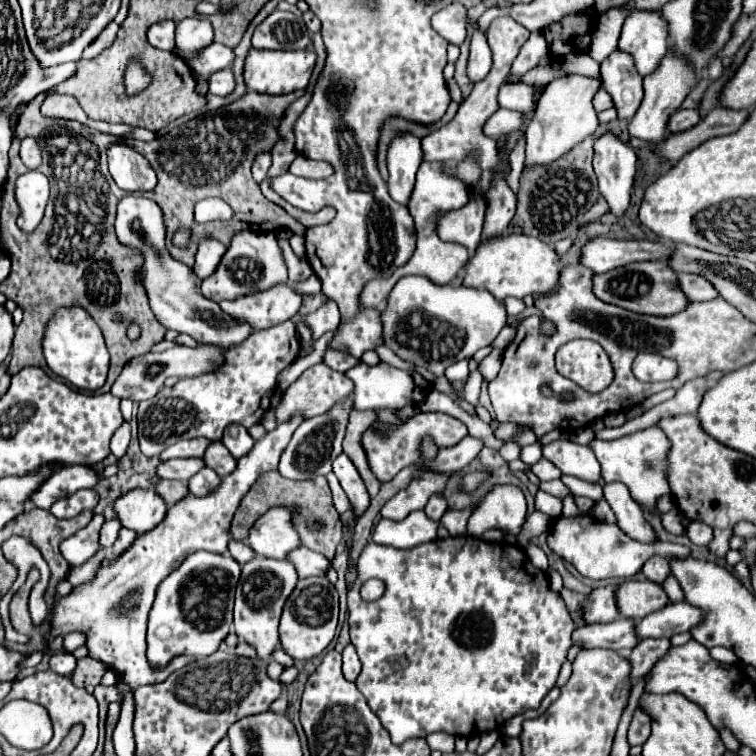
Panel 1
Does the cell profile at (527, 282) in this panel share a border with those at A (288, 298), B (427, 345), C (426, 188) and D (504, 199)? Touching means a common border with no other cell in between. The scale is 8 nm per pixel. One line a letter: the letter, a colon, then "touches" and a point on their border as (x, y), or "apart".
A: apart
B: touches (484, 289)
C: touches (467, 262)
D: touches (494, 237)

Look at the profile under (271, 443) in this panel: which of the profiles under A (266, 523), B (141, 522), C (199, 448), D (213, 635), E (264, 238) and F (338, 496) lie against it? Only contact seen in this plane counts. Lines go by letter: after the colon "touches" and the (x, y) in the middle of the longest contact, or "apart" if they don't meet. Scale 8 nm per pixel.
A: apart
B: touches (161, 521)
C: apart
D: touches (154, 599)
E: apart
F: apart

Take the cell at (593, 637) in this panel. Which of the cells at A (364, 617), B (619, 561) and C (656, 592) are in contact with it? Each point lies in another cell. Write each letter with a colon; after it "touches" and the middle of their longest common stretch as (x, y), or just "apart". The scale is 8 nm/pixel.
A: touches (571, 636)
B: apart
C: touches (629, 617)

